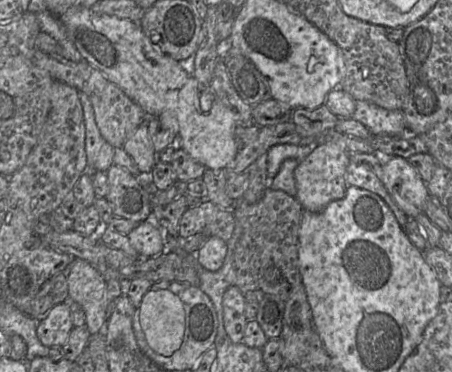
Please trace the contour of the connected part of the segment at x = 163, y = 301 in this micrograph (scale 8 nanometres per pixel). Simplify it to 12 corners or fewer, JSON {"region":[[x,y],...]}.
{"region":[[149,290],[139,309],[150,347],[161,355],[180,348],[182,300]]}

